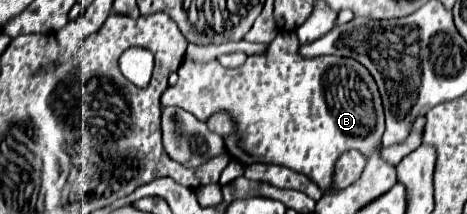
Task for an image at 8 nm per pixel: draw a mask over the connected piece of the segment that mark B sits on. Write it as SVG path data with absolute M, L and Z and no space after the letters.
M280 32L262 54L248 56L246 62L234 70L220 66L216 60L184 60L178 68L178 84L162 94L162 106L178 106L192 112L202 122L218 112L226 112L236 124L236 134L224 136L226 150L232 158L244 166L254 162L288 166L326 188L332 180L334 160L344 150L358 150L370 158L376 154L384 134L384 110L374 78L356 60L336 56L302 58L298 48L296 32Z

